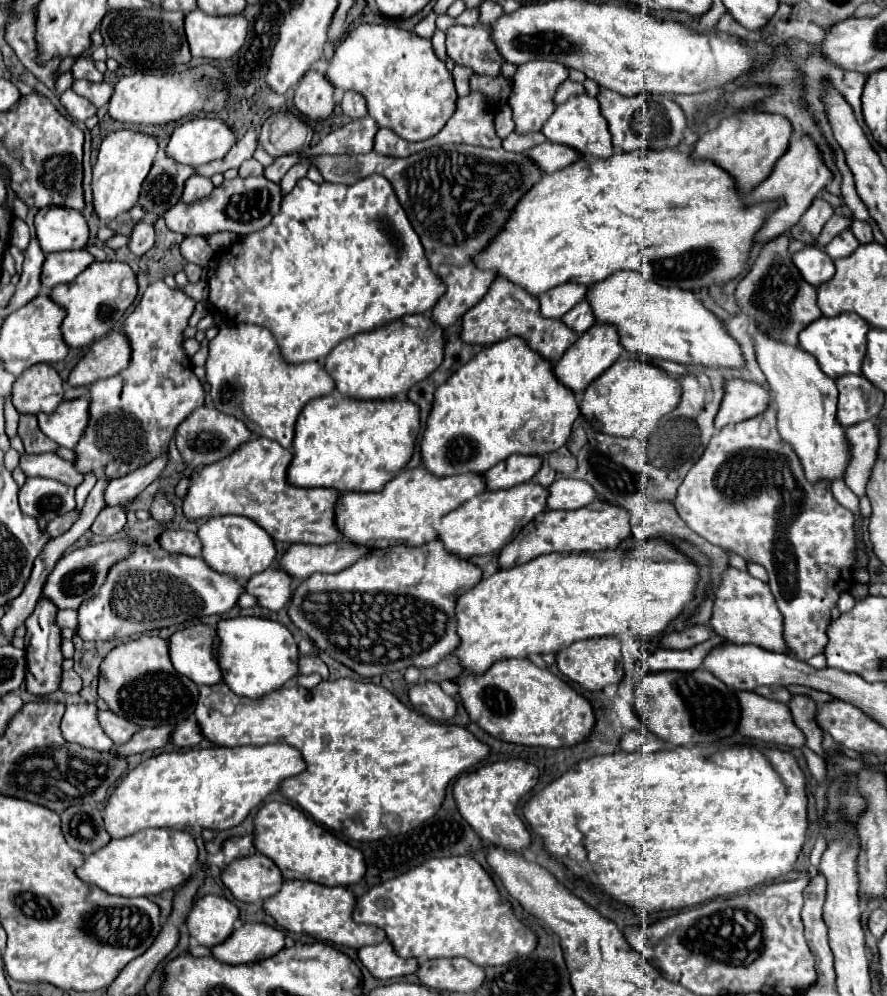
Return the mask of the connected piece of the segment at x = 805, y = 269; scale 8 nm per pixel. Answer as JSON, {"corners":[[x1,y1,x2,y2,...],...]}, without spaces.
{"corners":[[808,245,802,251,794,253,792,261,800,269,802,277,814,287,830,281,836,273,834,261,824,253,824,249,816,247,816,245]]}

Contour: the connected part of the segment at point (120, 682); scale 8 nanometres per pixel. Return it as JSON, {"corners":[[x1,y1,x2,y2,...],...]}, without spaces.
{"corners":[[142,635,114,647,104,657,100,665,98,695,116,715,140,727,158,727,174,725,194,715,198,685,174,669,168,657,168,641,154,635]]}

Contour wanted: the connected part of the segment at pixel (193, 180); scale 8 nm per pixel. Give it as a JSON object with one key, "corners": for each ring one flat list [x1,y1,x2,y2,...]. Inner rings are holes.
{"corners":[[192,175,188,181,186,181,186,187,184,187,184,195,182,195,182,201,184,203,194,203,198,199,204,199,212,193,214,185,208,177,202,177,202,175]]}

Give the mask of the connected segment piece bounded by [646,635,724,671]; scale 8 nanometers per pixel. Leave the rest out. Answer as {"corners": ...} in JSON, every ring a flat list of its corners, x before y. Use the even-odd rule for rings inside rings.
{"corners":[[710,637,708,641,684,649,684,651,672,651,672,649,656,649,648,659,646,665,650,671,694,671,702,667,704,655,716,645,724,641,722,637]]}

